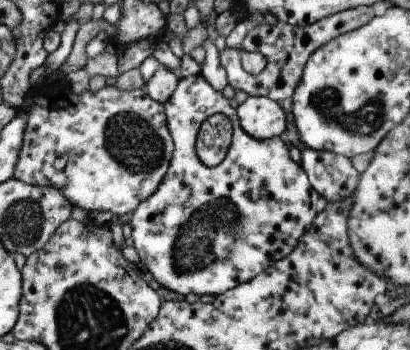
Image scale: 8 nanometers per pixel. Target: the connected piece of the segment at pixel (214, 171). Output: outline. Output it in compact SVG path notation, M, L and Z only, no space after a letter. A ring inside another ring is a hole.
M190 76L180 79L177 83L176 90L174 90L174 93L170 96L170 100L164 103L163 106L167 117L168 131L174 142L174 153L170 160L170 167L168 168L167 174L164 176L162 183L156 188L156 192L154 192L148 200L144 200L133 212L134 216L132 216L132 221L129 223L132 227L131 238L134 243L133 247L136 248L141 264L146 265L148 271L150 271L154 277L154 281L159 284L159 287L164 287L185 297L191 293L199 297L202 297L202 294L216 294L216 296L218 296L218 294L226 292L228 288L234 288L236 284L242 284L242 282L252 280L252 276L264 272L264 268L268 268L268 264L274 264L276 260L288 256L288 252L292 252L294 246L298 244L300 236L312 226L312 222L316 214L318 214L317 208L320 194L318 194L312 187L312 184L310 184L308 176L301 164L296 164L290 157L290 146L282 142L280 137L257 140L251 135L248 135L239 125L237 110L234 110L234 108L230 106L230 100L224 96L223 92L216 92L202 76ZM217 113L224 114L231 119L233 136L228 153L224 156L224 160L222 160L218 166L210 167L203 164L200 158L198 158L196 142L197 135L204 120L207 120L210 116L216 115Z

